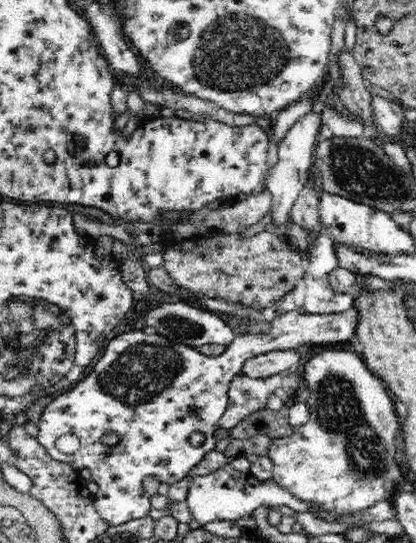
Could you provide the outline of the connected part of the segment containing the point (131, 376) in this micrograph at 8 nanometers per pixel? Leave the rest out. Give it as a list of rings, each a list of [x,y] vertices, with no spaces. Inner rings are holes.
[[[359,306],[327,315],[285,312],[278,314],[270,322],[269,331],[265,333],[236,335],[231,345],[226,347],[226,351],[217,357],[207,356],[189,344],[175,343],[165,337],[161,339],[159,333],[125,333],[113,339],[113,343],[101,353],[101,361],[95,365],[93,373],[87,379],[83,379],[75,389],[71,389],[71,393],[55,398],[57,401],[45,408],[36,438],[49,459],[68,465],[73,471],[87,469],[91,474],[90,479],[99,486],[98,492],[93,495],[98,514],[110,526],[125,525],[153,511],[153,499],[145,492],[145,479],[149,479],[149,475],[153,475],[153,479],[157,479],[159,483],[173,485],[187,477],[193,471],[193,467],[197,467],[217,447],[217,423],[229,409],[231,383],[245,372],[247,363],[273,351],[295,351],[309,345],[337,345],[350,343],[353,339],[357,341],[357,329],[361,325],[361,319],[363,312]],[[108,429],[113,429],[123,436],[123,443],[119,447],[101,445],[101,435]],[[196,431],[207,437],[200,447],[193,447],[189,443],[189,436]],[[67,433],[77,435],[80,439],[80,447],[73,454],[62,453],[55,446],[55,440]]]

